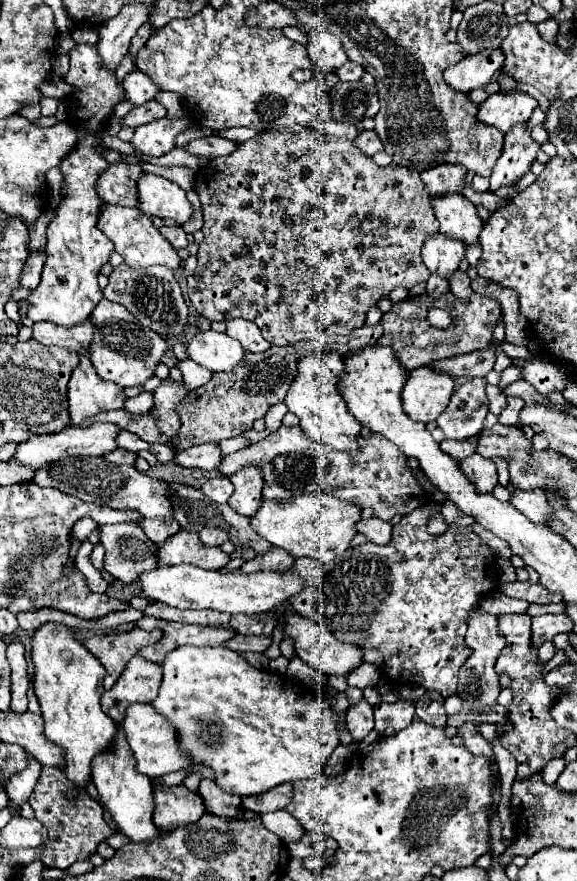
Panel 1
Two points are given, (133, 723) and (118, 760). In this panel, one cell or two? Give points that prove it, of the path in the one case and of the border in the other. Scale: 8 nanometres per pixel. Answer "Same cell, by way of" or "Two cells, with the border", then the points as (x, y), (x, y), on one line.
Two cells, with the border (119, 727), (124, 731), (128, 746), (136, 761), (135, 769), (140, 774), (152, 778)

